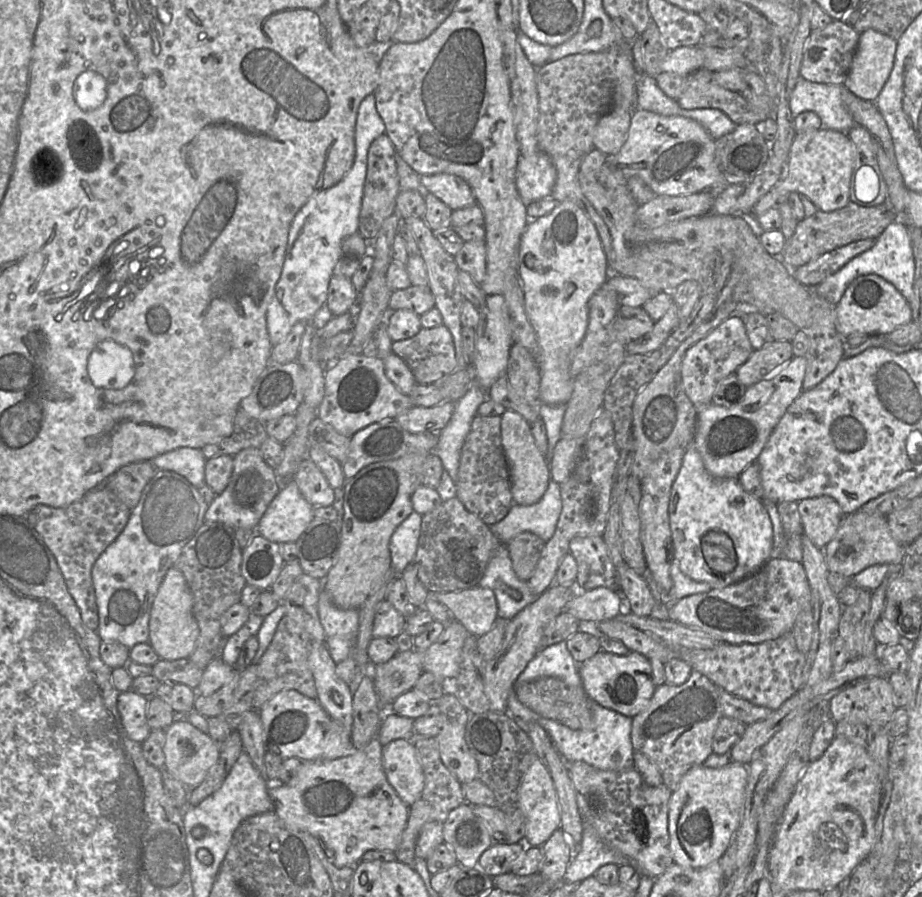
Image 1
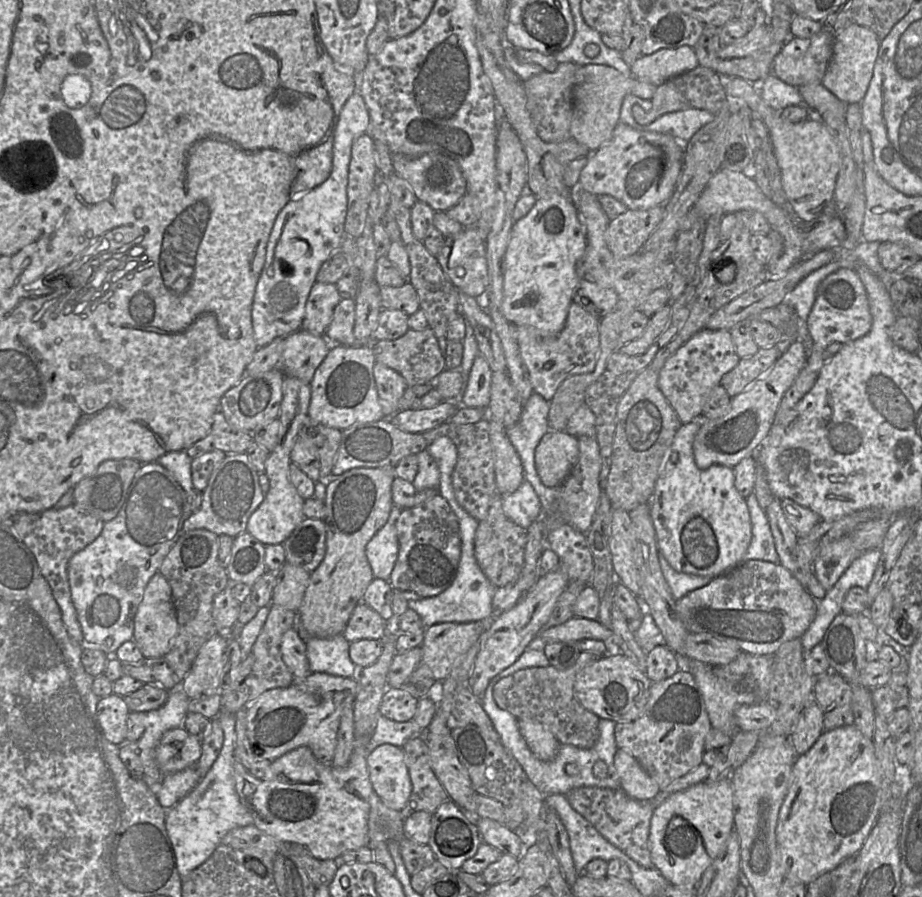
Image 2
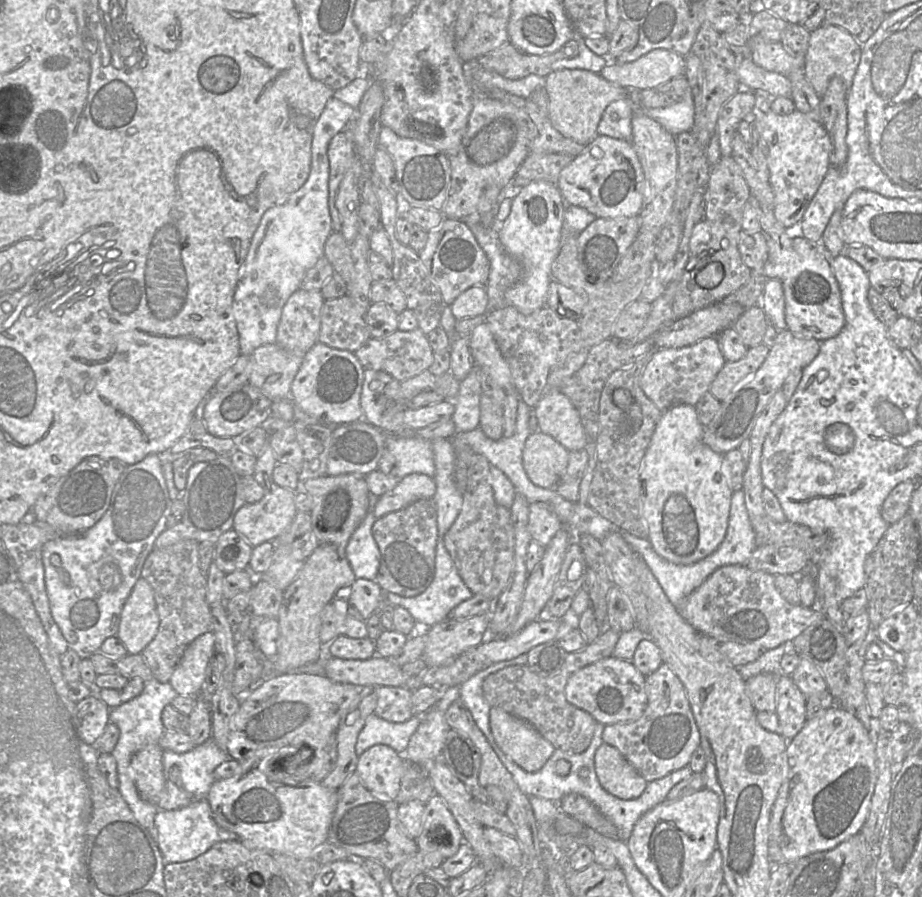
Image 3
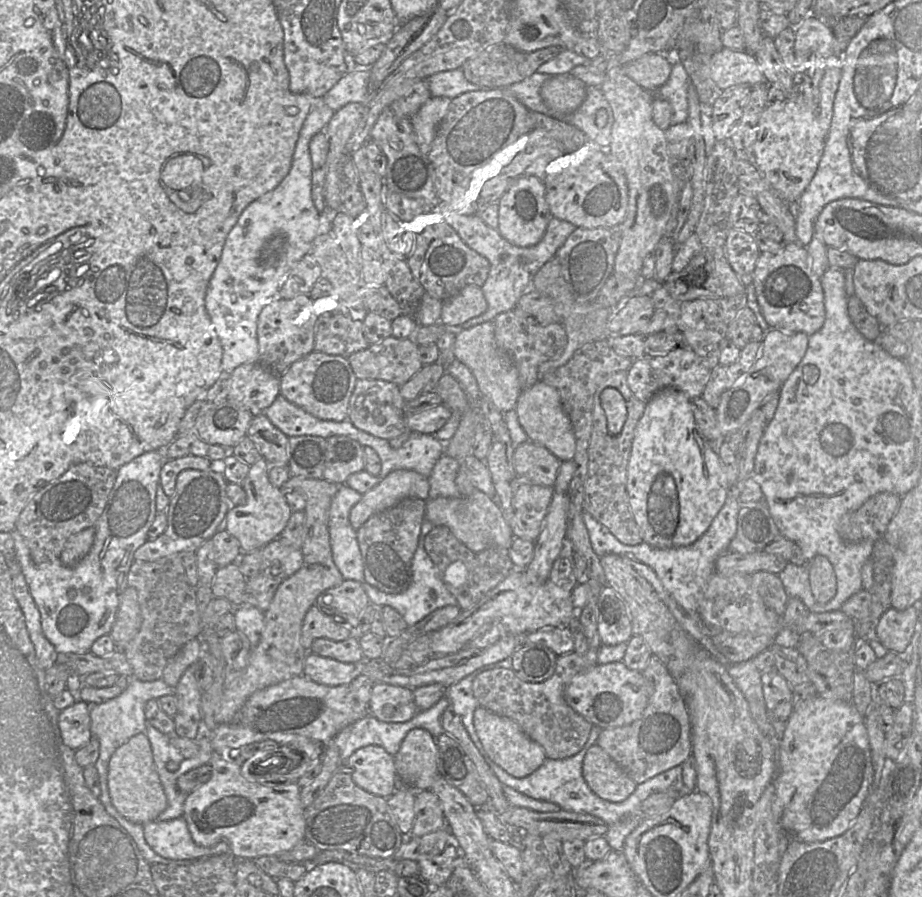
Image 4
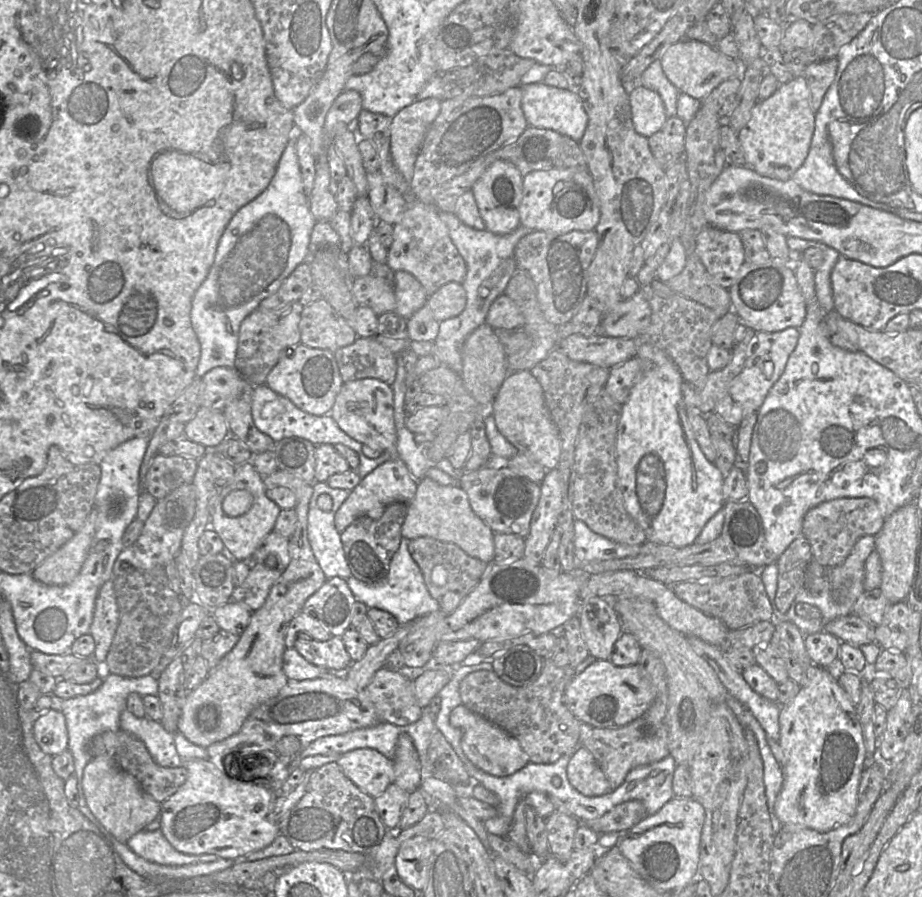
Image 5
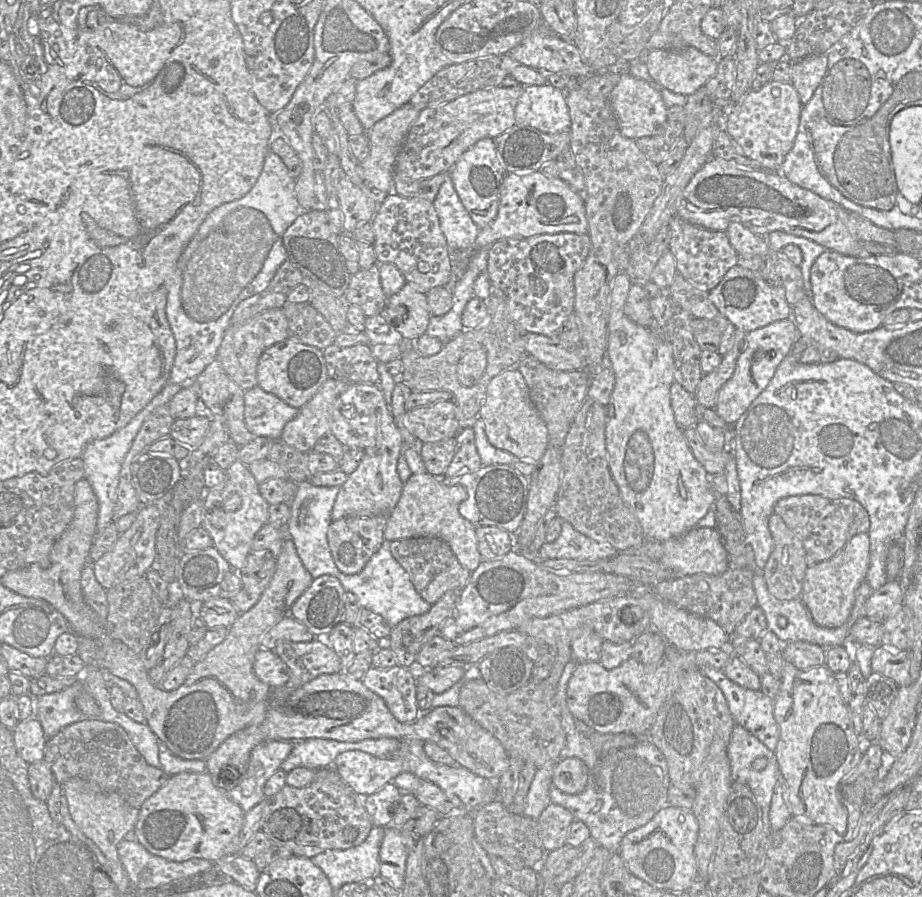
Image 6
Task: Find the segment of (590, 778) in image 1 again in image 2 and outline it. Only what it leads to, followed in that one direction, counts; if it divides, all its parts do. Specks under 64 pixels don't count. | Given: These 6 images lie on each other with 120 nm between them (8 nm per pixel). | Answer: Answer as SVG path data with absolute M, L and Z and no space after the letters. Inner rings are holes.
M579 787L571 789L566 795L572 808L581 814L611 844L647 869L654 868L649 850L651 818L657 800L636 800L621 789L599 787Z

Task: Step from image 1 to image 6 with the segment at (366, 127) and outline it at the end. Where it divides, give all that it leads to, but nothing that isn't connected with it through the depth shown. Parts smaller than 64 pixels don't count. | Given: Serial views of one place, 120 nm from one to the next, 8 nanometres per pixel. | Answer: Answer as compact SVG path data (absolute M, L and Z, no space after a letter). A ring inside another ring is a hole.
M269 151L252 189L243 197L215 208L184 249L167 280L166 316L176 343L176 354L168 379L170 384L188 384L217 359L218 349L236 307L243 300L264 291L281 264L287 261L283 235L300 215L310 211L299 205L294 187L295 178L280 157Z

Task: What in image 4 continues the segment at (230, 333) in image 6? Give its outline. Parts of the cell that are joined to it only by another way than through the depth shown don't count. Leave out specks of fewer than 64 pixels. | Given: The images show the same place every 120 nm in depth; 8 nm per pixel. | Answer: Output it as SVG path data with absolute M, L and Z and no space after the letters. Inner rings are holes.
M306 294L292 299L279 299L266 305L257 321L258 362L278 375L294 361L313 349L314 301Z

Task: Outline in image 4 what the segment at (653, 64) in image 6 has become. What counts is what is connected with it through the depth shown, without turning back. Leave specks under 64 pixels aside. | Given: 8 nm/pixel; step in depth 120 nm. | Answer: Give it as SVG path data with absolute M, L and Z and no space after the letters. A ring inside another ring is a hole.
M723 48L709 59L710 78L720 90L735 85L754 86L766 83L757 61L748 52L734 52Z

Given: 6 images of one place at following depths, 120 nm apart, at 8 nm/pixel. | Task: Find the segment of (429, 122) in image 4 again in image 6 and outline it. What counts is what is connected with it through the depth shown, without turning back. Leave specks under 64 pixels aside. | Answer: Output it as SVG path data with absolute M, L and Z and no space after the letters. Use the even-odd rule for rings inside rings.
M407 103L375 123L369 131L365 132L369 138L370 152L368 157L361 162L361 167L364 171L366 183L374 190L393 194L395 159L411 124L417 119L420 112L421 110Z

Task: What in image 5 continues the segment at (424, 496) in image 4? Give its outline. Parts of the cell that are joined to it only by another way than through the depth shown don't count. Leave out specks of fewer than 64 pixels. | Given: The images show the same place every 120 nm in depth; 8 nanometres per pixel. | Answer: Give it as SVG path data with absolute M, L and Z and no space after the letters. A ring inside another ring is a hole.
M393 457L377 466L372 472L364 476L351 491L346 500L335 513L336 530L343 532L355 519L369 517L377 519L385 508L394 502L409 503L415 496L418 480L413 478L402 460Z

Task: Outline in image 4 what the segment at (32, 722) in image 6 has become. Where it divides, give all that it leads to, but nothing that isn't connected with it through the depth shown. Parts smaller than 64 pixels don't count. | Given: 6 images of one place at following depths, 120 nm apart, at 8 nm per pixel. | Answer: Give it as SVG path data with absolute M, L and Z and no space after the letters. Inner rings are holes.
M78 701L60 711L58 730L64 746L77 750L91 737L90 704Z

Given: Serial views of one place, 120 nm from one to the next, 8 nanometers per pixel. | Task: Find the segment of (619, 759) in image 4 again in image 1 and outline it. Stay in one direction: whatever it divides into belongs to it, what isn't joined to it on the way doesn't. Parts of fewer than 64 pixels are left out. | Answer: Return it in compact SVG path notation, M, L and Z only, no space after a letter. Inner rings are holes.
M692 669L691 677L684 684L663 684L657 687L647 708L632 719L631 741L634 750L642 753L658 768L663 784L672 792L679 788L682 778L692 767L703 764L713 754L713 737L722 718L719 691L720 689L707 677Z

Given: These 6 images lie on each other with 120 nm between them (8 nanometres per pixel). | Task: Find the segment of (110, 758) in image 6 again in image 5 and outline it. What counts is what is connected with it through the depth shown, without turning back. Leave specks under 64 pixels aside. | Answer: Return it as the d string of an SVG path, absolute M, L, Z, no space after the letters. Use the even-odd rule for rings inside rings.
M122 729L96 735L88 745L88 752L92 758L97 756L111 757L121 770L134 776L142 789L160 803L176 793L188 775L186 767L167 768L156 764L144 744Z

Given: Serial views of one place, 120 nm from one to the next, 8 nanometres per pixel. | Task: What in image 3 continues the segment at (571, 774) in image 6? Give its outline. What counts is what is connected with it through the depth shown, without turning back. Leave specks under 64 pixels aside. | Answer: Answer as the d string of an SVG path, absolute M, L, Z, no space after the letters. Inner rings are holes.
M606 743L595 752L594 769L603 789L623 800L638 798L648 784L615 747Z

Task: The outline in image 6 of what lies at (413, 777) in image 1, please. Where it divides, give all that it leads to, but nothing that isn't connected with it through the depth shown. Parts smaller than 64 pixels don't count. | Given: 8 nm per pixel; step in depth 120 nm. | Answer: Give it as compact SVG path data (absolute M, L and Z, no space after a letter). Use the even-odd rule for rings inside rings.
M360 750L340 753L333 764L340 777L359 795L371 795L400 773L406 764L398 758L378 758Z

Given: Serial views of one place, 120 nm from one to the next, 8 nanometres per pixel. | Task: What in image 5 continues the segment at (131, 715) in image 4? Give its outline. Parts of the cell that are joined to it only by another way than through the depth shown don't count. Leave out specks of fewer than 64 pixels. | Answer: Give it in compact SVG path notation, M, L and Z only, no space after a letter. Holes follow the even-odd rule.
M98 665L99 678L104 678L101 686L94 692L87 695L80 695L72 698L63 699L52 695L53 703L51 709L62 712L66 719L68 731L68 749L75 762L75 775L81 783L84 769L91 761L92 757L88 752L90 741L98 734L106 731L117 731L120 727L121 713L127 709L127 697L131 693L141 696L157 695L158 680L150 675L129 678L107 672L105 665Z

